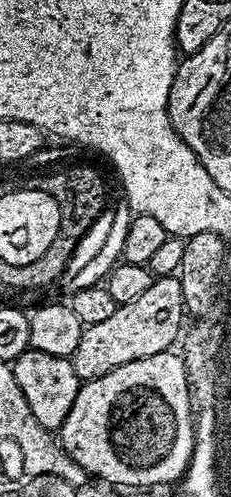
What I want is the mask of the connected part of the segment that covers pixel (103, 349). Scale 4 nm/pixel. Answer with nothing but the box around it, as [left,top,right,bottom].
[71,277,186,380]

